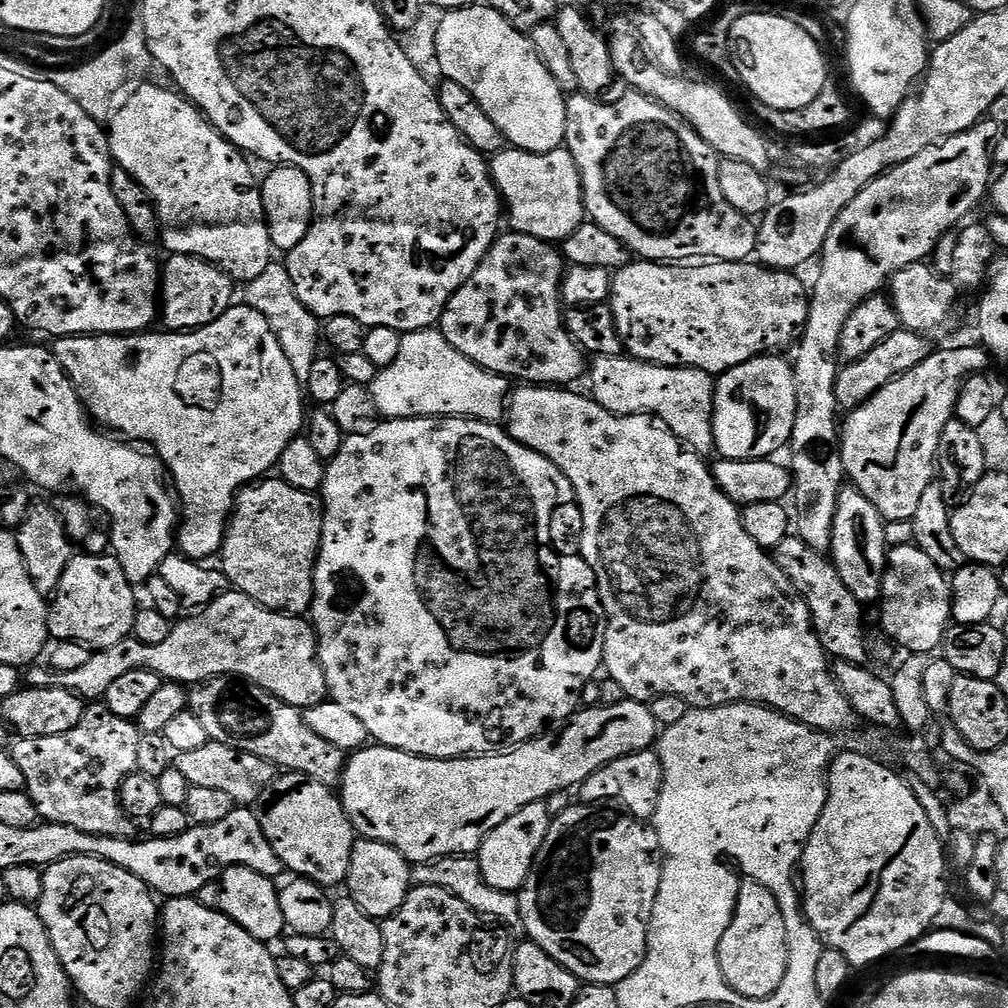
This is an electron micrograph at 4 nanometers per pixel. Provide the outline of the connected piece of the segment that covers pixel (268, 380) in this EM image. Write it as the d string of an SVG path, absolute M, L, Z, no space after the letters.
M233 306L222 318L195 332L156 331L119 336L62 336L51 349L97 425L129 441L145 440L156 447L155 455L170 477L182 513L178 524L179 551L189 560L204 562L207 556L215 557L224 547L224 532L236 493L267 477L271 473L268 471L279 465L282 450L301 435L306 424L306 396L270 322L258 310Z

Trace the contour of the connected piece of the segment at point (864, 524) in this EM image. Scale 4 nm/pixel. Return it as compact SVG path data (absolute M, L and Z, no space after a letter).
M841 488L832 526L830 559L838 570L838 578L846 582L846 590L850 590L850 594L854 594L854 598L858 598L862 606L875 605L880 598L890 547L890 541L884 537L884 528L886 522L878 514L878 510L874 510L874 502L866 499L857 488Z

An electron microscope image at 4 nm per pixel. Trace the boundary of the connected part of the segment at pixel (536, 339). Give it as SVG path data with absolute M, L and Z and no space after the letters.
M509 231L507 234L497 236L492 244L492 249L486 254L486 258L482 258L482 262L476 267L474 274L470 274L468 281L465 282L454 295L452 295L450 302L444 307L444 312L440 315L438 321L438 331L444 335L446 342L450 342L450 346L454 346L454 350L466 354L466 358L470 358L470 362L482 366L487 372L493 372L499 376L507 376L509 381L523 382L528 386L575 385L572 383L574 383L583 372L585 375L586 353L584 349L576 345L574 338L570 338L570 334L564 325L564 308L562 307L562 301L560 299L560 283L564 277L565 267L566 261L562 255L561 249L553 246L547 240L539 240L533 236L527 236L521 232L514 231Z

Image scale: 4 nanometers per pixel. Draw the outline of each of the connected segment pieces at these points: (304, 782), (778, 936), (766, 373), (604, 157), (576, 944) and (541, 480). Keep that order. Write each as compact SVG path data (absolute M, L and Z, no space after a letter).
M284 772L262 790L255 809L266 842L278 854L281 865L296 878L313 880L316 884L343 885L350 870L350 854L358 833L346 814L335 791L322 782L314 782L301 772Z
M738 882L735 886L735 898L732 900L734 916L730 926L726 926L724 942L716 957L722 965L726 986L738 988L749 996L752 1001L759 1001L762 996L778 990L782 986L782 974L784 974L784 935L786 926L780 917L780 900L772 892L764 892L760 888L750 890L746 882Z
M780 354L755 356L742 366L734 366L728 372L719 373L712 394L712 433L715 451L725 460L766 460L781 451L789 443L794 430L796 395L791 363Z
M629 90L618 102L603 104L597 100L590 100L583 94L572 94L567 97L568 109L566 110L566 134L564 144L568 153L580 171L582 190L584 191L584 210L591 223L602 226L606 234L614 234L618 242L628 247L629 253L635 254L640 260L653 262L719 262L721 260L734 260L744 262L755 253L757 225L747 216L743 216L722 195L722 186L718 186L718 170L721 157L716 151L695 132L676 112L671 112L656 100L635 90Z
M576 802L552 818L552 825L520 889L520 913L527 939L542 946L584 984L619 986L642 966L648 949L648 927L664 869L660 839L651 823L637 820L612 806Z
M414 416L406 420L385 419L370 434L345 435L344 444L338 450L337 456L327 461L324 469L322 503L324 506L324 529L322 530L320 552L316 555L316 577L314 578L314 594L310 609L310 623L317 635L316 650L320 653L320 665L326 678L329 697L334 702L338 702L338 706L345 708L349 714L357 716L362 721L362 726L366 726L369 737L377 745L409 752L411 756L425 756L431 760L458 760L470 756L486 756L495 753L504 745L527 744L529 740L541 735L549 726L556 726L567 720L573 712L581 707L582 690L587 684L593 683L595 676L592 675L596 671L599 673L604 663L604 639L608 629L608 618L604 615L603 606L600 605L600 592L596 589L594 574L583 556L580 555L580 531L584 527L582 526L580 503L576 500L576 491L566 478L566 474L562 474L562 470L558 470L558 466L554 466L554 462L550 462L542 454L522 446L496 422L469 420L462 416Z

